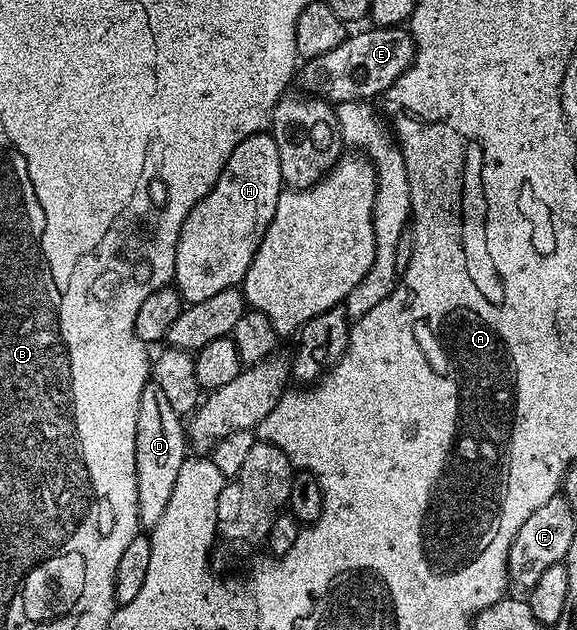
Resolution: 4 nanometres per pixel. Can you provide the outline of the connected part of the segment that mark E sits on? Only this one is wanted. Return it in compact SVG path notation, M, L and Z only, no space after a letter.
M387 26L369 29L362 30L359 34L351 33L343 42L336 44L332 52L324 52L324 56L303 61L296 74L297 85L302 85L299 87L305 93L312 94L316 98L325 98L331 104L377 99L414 63L414 38L406 28Z

